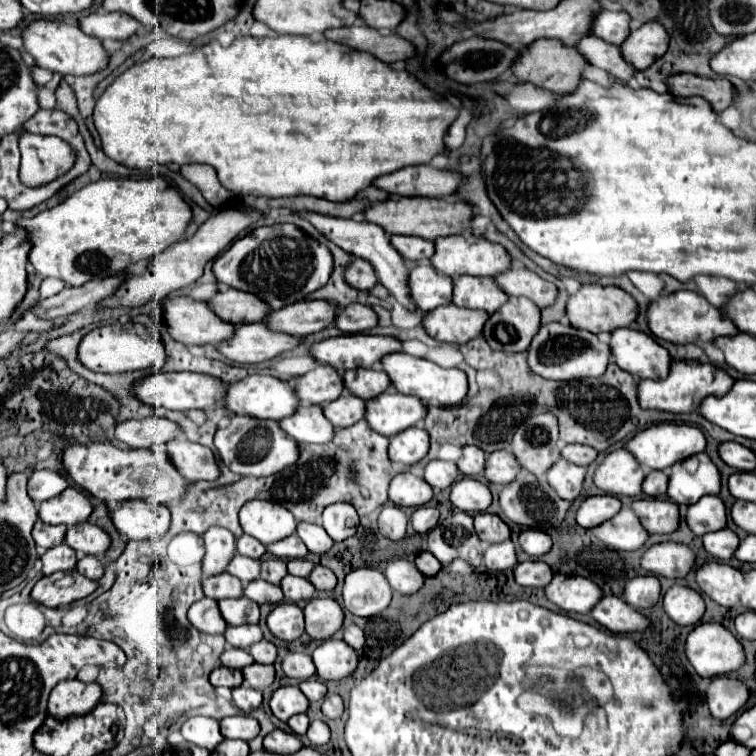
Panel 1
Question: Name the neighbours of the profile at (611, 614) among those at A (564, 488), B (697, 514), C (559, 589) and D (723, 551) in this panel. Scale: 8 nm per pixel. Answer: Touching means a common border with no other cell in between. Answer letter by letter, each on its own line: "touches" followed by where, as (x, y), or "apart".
A: apart
B: apart
C: touches (596, 604)
D: apart

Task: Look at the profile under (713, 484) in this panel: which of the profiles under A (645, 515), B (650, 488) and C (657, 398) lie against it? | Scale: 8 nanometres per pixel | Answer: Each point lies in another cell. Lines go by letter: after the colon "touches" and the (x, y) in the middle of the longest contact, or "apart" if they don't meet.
A: touches (671, 499)
B: touches (668, 483)
C: apart

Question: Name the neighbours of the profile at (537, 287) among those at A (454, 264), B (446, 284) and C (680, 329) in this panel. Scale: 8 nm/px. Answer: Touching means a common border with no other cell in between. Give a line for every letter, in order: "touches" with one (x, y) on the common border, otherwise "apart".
A: touches (504, 271)
B: apart
C: apart

